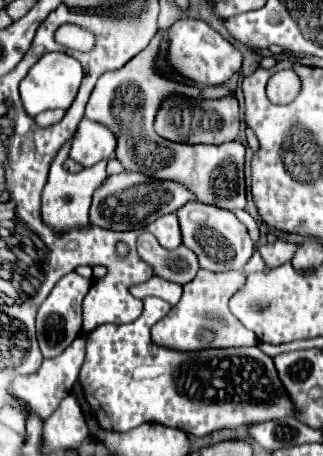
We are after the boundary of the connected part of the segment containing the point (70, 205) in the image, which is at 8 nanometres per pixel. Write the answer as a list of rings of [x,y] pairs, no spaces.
[[[70,142],[64,144],[64,148],[58,152],[56,160],[52,162],[48,182],[42,190],[42,218],[44,218],[46,226],[50,226],[56,232],[74,230],[76,226],[88,226],[88,208],[92,202],[92,194],[108,176],[106,166],[110,158],[102,160],[92,167],[84,168],[78,173],[64,170],[62,162],[68,158],[68,150],[70,150]]]

